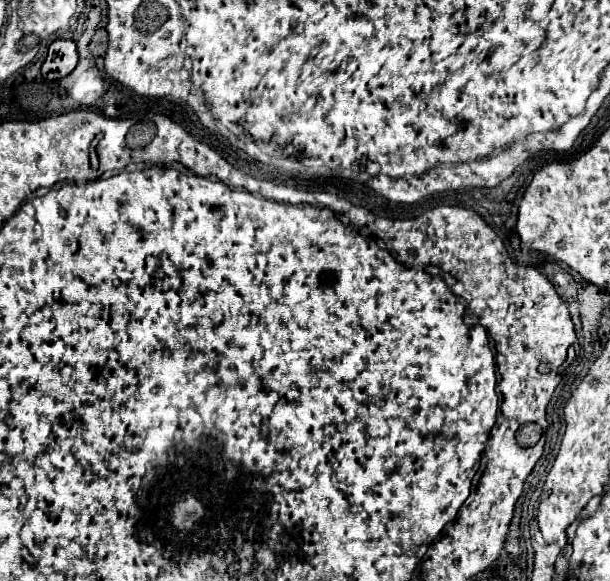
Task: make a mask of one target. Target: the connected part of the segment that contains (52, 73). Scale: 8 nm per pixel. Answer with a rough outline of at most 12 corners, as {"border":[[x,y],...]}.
{"border":[[55,40],[43,62],[43,76],[59,80],[77,66],[73,40]]}

